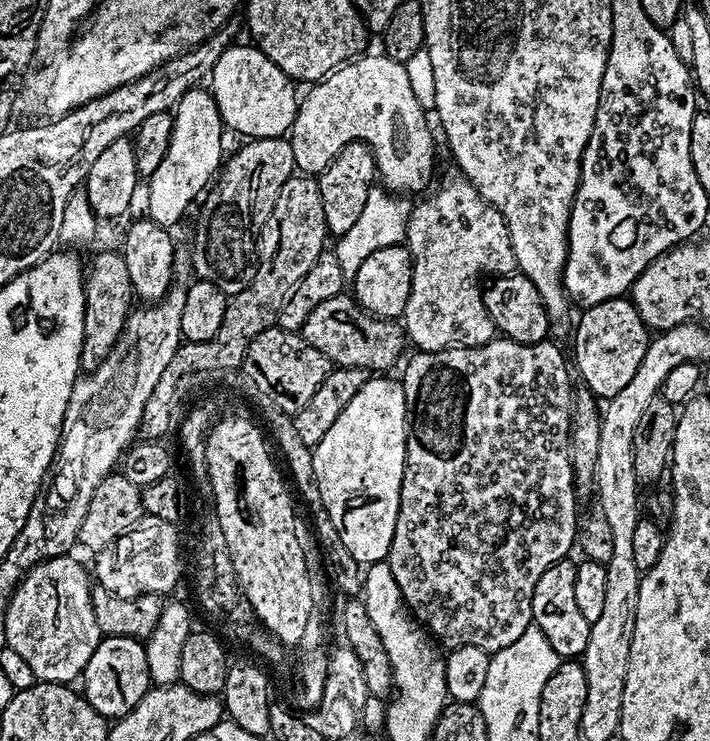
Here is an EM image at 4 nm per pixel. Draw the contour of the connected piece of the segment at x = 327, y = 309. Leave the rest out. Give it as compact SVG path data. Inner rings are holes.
M351 295L326 298L310 309L302 329L304 341L318 350L333 365L341 368L366 368L372 374L384 374L401 358L408 338L403 327L392 318L374 316Z

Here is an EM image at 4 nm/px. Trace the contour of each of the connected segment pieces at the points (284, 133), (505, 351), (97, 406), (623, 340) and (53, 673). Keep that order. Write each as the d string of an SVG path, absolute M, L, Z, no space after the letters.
M233 43L212 67L210 91L216 100L225 129L237 132L240 138L261 140L287 137L296 121L297 85L266 54L251 43Z
M494 338L488 344L483 344L477 348L447 348L441 352L417 351L416 357L408 364L408 369L402 375L404 393L410 405L410 439L408 441L408 462L404 466L404 481L400 491L400 509L398 510L398 522L394 530L392 545L388 551L387 563L394 574L394 582L398 582L400 593L404 595L404 602L408 605L413 617L437 641L445 640L448 646L478 646L483 652L489 654L502 650L510 646L510 642L518 642L527 628L533 627L532 623L532 599L534 598L534 586L538 586L538 578L550 570L558 561L565 559L569 555L568 551L574 548L578 540L578 516L576 520L576 479L572 473L572 401L574 399L574 383L572 384L573 373L570 371L570 360L564 357L564 352L558 345L552 344L551 339L543 340L537 344L519 344L507 338Z
M176 284L161 303L142 306L144 308L140 310L133 309L110 355L91 371L92 374L77 379L64 418L59 447L68 458L68 472L64 472L60 480L56 476L62 498L66 494L66 498L78 506L84 506L84 502L90 500L88 496L92 496L90 492L96 490L94 484L101 484L115 469L113 467L119 465L124 452L133 443L144 417L145 406L183 341L182 312L187 292L185 285Z
M628 298L598 302L598 306L590 306L583 309L579 314L581 315L580 321L576 324L575 371L578 373L578 376L578 371L580 371L580 376L584 379L581 380L583 387L587 388L593 396L597 398L611 398L614 394L618 394L618 390L622 390L622 386L626 386L626 382L630 382L630 378L634 378L634 370L638 370L638 366L648 349L650 329L638 314L635 304Z
M74 556L50 558L32 568L8 604L6 645L26 658L26 666L40 682L68 684L77 679L102 639L92 605L94 584L89 569L87 572Z

